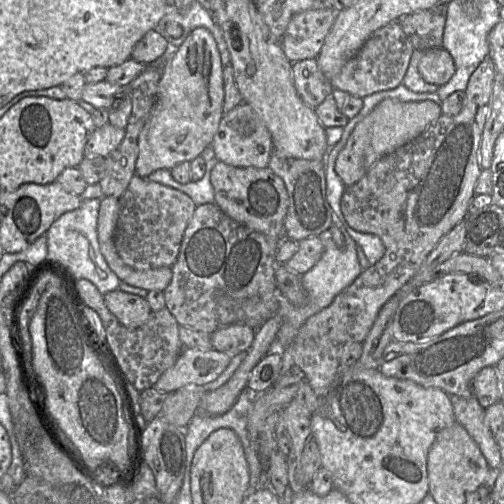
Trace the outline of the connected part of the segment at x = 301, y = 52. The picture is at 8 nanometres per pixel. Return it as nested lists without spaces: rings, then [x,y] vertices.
[[[333,8],[307,10],[295,14],[281,38],[281,46],[290,62],[316,59],[328,35],[336,11]]]

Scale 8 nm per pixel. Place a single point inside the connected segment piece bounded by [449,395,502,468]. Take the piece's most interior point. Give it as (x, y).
(468, 412)

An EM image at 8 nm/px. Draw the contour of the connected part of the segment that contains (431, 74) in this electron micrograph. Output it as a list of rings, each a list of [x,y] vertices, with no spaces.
[[[441,46],[424,50],[418,71],[426,82],[441,86],[454,75],[455,64],[450,53]]]

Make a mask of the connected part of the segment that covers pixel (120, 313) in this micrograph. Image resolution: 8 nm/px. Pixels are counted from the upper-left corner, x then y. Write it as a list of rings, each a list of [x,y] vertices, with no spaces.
[[[119,288],[104,294],[103,297],[109,311],[127,328],[140,327],[152,312],[146,298],[124,292]]]

